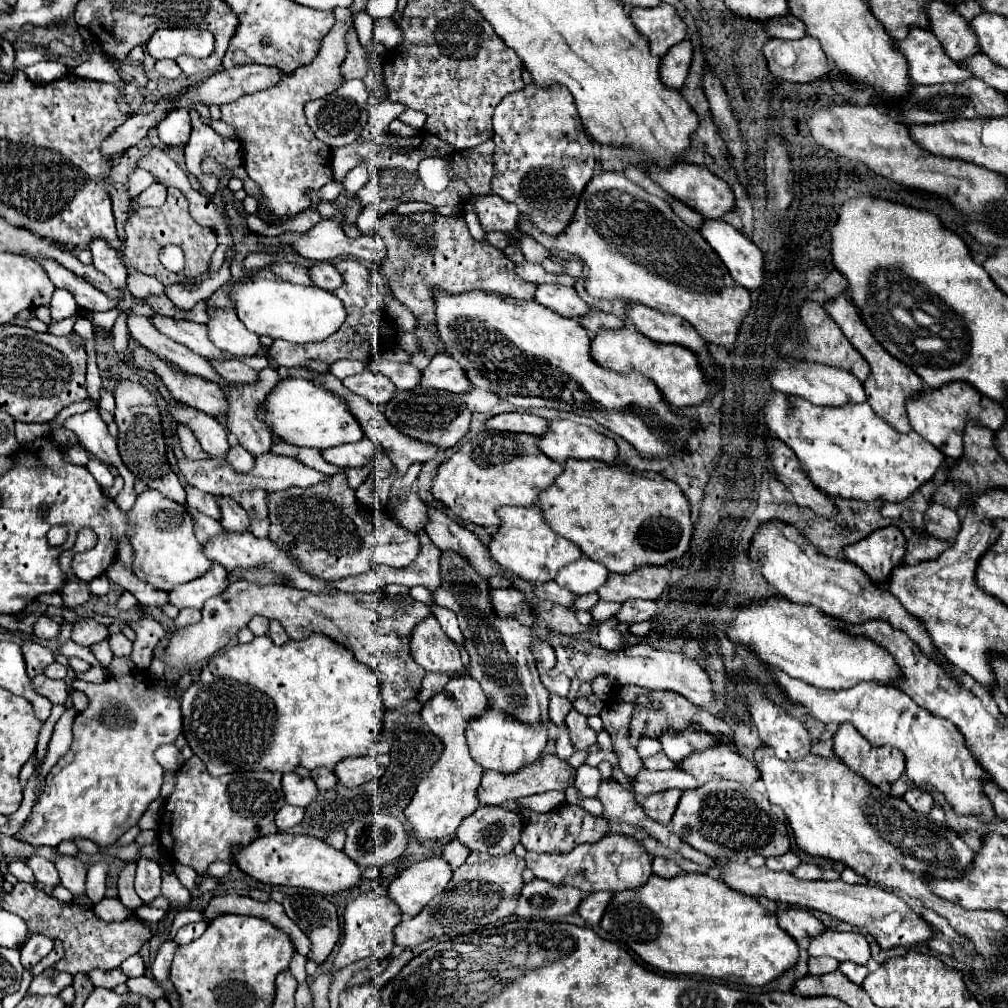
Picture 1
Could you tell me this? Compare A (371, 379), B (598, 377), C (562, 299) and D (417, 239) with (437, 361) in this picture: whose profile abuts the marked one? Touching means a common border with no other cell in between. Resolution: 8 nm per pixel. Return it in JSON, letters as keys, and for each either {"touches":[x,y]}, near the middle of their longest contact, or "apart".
{"A":"apart","B":{"touches":[460,367]},"C":"apart","D":{"touches":[437,353]}}

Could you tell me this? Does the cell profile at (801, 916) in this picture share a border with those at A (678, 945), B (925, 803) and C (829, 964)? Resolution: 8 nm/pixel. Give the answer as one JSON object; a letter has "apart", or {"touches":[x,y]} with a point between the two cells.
{"A":{"touches":[782,928]},"B":"apart","C":"apart"}

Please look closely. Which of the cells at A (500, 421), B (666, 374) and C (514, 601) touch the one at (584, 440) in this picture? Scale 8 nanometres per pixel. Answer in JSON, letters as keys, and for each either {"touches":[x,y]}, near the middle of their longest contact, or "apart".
{"A":{"touches":[544,430]},"B":"apart","C":"apart"}

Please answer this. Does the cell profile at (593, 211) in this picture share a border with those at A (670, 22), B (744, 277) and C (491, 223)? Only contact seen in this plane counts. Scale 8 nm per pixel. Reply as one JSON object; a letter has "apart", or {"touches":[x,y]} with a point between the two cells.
{"A":"apart","B":{"touches":[722,262]},"C":{"touches":[517,219]}}

